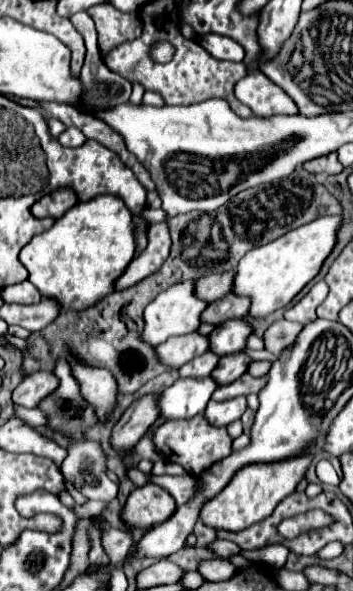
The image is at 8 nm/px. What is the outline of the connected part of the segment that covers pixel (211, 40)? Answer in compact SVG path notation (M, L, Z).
M203 34L203 36L199 36L197 42L199 42L213 58L217 58L217 60L241 62L243 56L245 56L243 48L241 48L235 40L231 40L231 38L227 38L227 36L219 36L219 34Z

